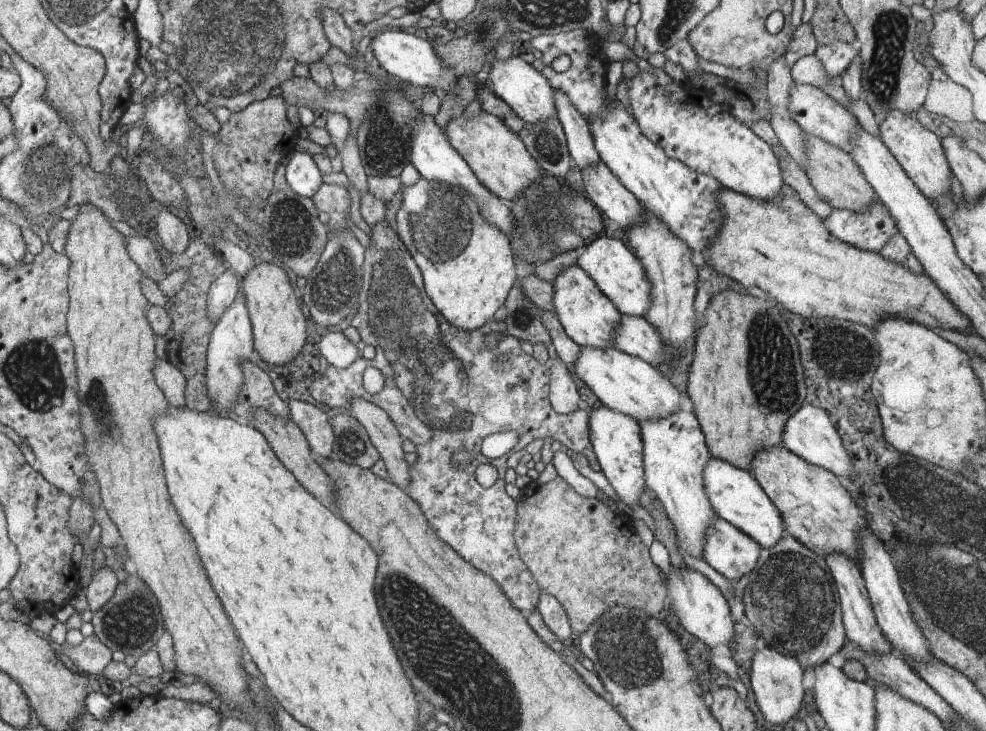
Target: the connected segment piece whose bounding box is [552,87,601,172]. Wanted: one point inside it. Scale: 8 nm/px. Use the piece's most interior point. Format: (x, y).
(580, 143)

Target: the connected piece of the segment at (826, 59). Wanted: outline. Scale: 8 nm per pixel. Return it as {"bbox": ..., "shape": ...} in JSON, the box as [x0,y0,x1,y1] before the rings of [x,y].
{"bbox":[816,39,858,77],"shape":[[[842,39],[818,45],[816,55],[822,61],[827,75],[838,77],[848,68],[858,51]]]}

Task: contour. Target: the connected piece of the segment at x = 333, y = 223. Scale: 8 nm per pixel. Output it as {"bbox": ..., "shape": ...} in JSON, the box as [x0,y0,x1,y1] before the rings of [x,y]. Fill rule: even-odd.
{"bbox":[312,183,350,231],"shape":[[[322,183],[312,200],[319,212],[324,211],[329,214],[328,228],[330,231],[350,229],[346,224],[346,217],[349,215],[350,208],[348,189],[338,188],[338,185]]]}

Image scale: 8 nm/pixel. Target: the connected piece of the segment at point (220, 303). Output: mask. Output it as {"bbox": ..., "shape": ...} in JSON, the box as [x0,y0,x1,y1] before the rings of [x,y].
{"bbox":[207,268,239,323],"shape":[[[230,268],[220,275],[212,284],[207,296],[207,316],[216,323],[223,312],[233,303],[238,296],[239,276]]]}

